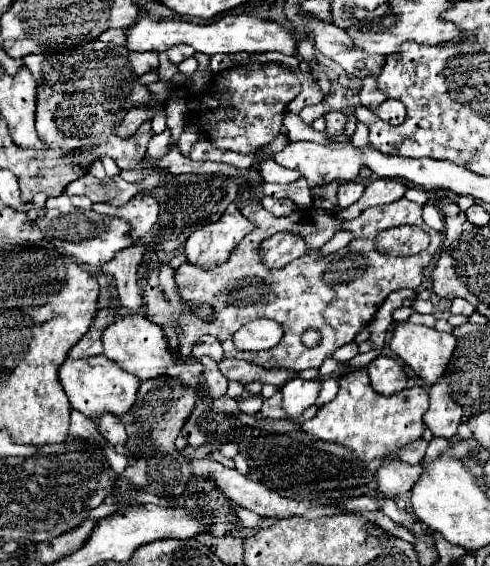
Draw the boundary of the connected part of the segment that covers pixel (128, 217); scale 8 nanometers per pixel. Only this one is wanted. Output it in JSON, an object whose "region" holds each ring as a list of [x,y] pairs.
{"region":[[[136,194],[124,206],[116,208],[108,203],[94,203],[92,210],[104,216],[122,218],[124,222],[130,224],[128,238],[142,238],[157,222],[160,215],[160,204],[148,194]]]}

